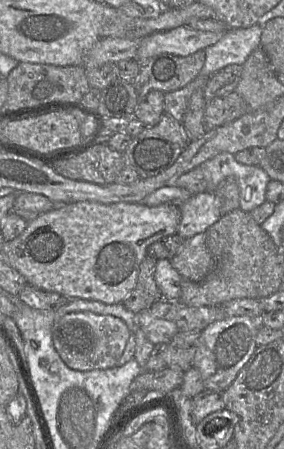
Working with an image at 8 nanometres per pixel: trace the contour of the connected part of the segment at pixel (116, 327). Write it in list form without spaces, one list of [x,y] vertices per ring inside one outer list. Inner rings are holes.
[[[90,311],[65,314],[52,327],[56,351],[69,368],[78,371],[116,367],[130,335],[130,329],[120,318]]]

